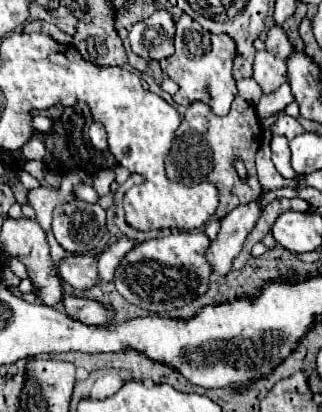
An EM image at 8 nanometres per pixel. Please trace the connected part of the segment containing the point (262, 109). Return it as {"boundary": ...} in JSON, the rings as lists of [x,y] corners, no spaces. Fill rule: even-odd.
{"boundary":[[[284,83],[278,91],[274,91],[274,93],[270,93],[270,95],[264,95],[260,101],[258,101],[258,105],[256,105],[256,113],[258,113],[258,117],[268,117],[268,115],[272,115],[272,113],[276,113],[276,111],[282,111],[288,103],[292,103],[294,101],[294,95],[292,95],[292,91],[290,91],[290,83]]]}

